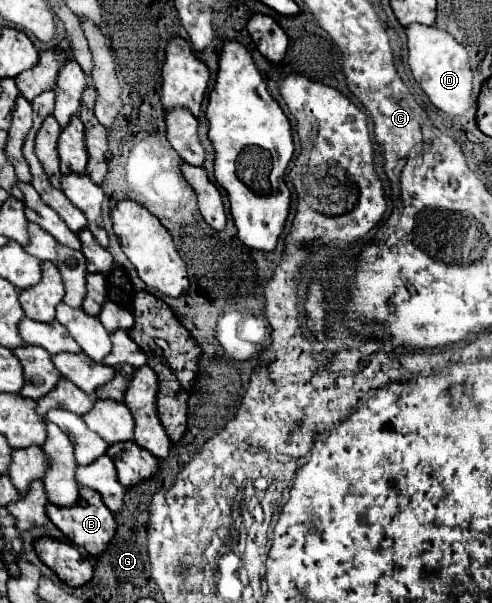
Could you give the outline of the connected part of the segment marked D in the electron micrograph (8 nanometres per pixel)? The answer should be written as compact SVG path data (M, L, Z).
M410 24L406 28L406 36L408 36L408 64L420 88L426 92L426 96L438 110L452 116L462 116L464 110L470 108L470 92L472 92L472 70L464 46L460 46L448 32L436 26Z

